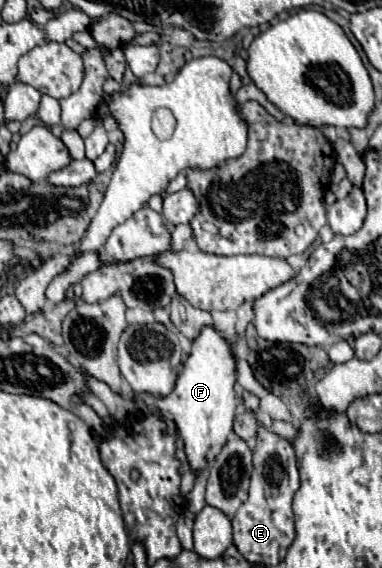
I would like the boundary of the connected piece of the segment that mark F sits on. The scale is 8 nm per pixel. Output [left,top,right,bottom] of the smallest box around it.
[141,328,237,474]

